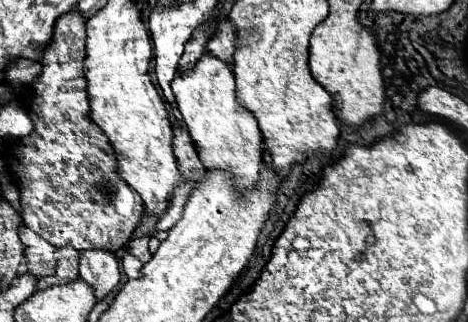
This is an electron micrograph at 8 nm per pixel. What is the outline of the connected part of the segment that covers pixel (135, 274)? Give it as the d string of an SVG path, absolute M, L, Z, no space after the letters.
M125 254L123 256L123 268L125 268L125 274L129 278L141 278L141 268L143 268L143 262L139 258L135 258L133 254Z

